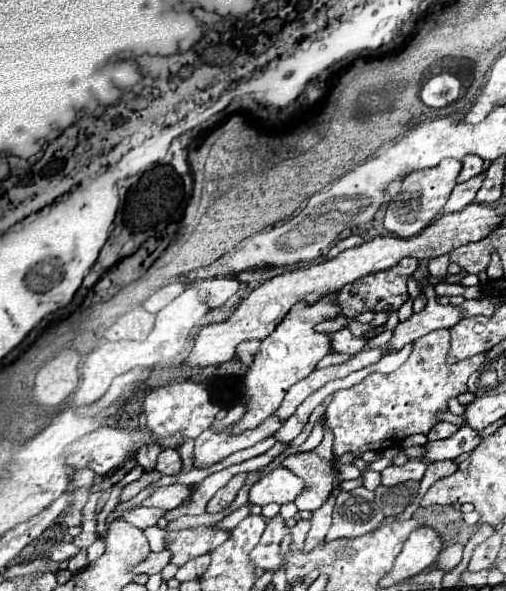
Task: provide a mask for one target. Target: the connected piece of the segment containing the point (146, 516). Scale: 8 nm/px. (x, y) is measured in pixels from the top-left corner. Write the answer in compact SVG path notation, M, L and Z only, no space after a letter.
M138 506L138 508L132 508L130 512L124 512L120 516L120 520L130 522L130 524L138 526L140 530L146 530L148 526L154 526L164 514L166 514L166 510L162 510L162 508L144 508L144 506Z

